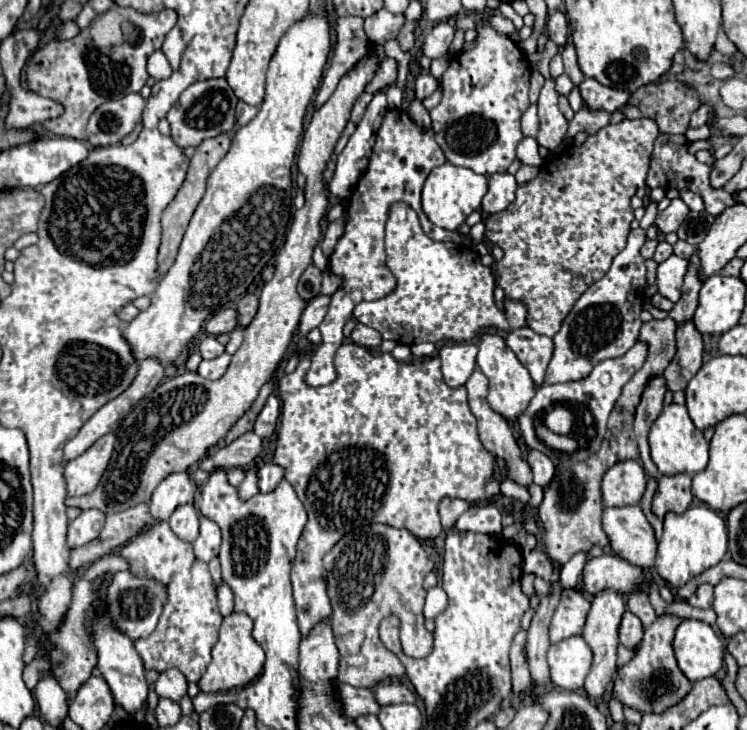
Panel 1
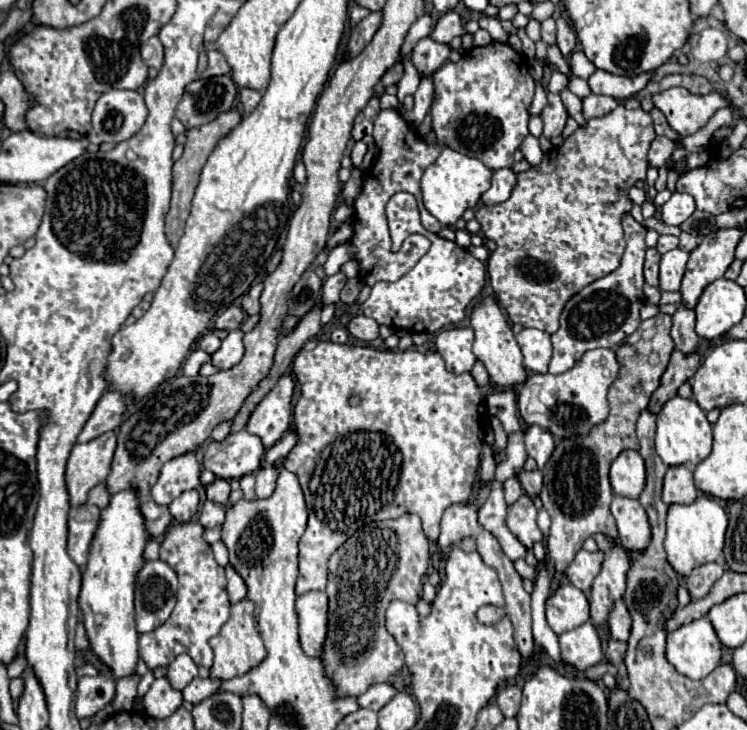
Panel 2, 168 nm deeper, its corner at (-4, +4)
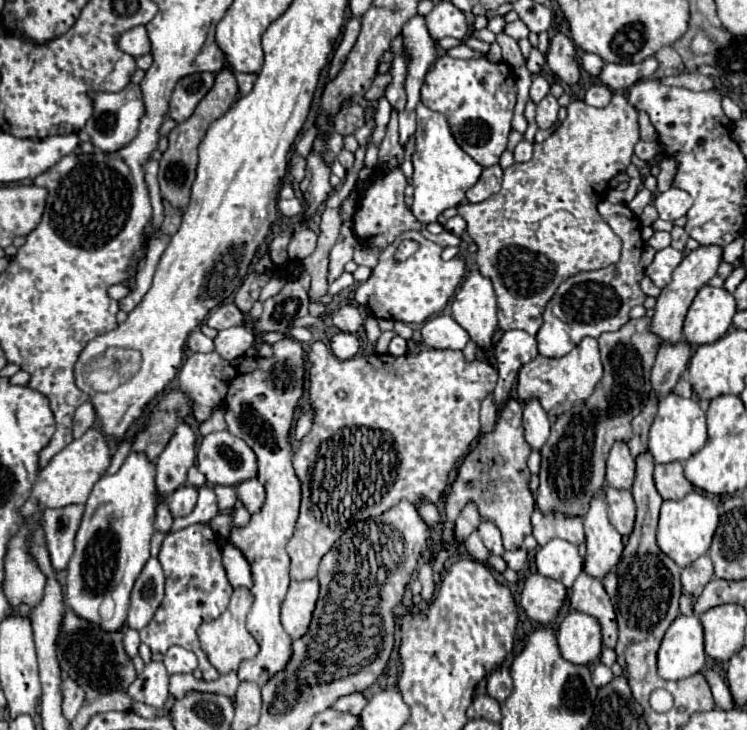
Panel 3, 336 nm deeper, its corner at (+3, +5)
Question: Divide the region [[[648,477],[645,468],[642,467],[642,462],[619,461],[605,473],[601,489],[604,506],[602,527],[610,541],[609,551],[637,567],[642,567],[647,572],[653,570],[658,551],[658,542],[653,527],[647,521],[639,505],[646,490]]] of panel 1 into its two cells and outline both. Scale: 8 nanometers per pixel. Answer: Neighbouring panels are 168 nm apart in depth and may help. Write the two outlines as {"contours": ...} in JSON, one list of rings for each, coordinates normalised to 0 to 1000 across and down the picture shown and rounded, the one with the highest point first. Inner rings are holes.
{"contours":[[[[834,630],[823,634],[806,658],[809,696],[855,692],[865,671],[867,653],[857,632]]],[[[857,692],[809,696],[806,700],[806,722],[817,741],[815,755],[837,766],[837,768],[859,777],[866,784],[874,781],[881,755],[881,742],[874,722],[866,714]]]]}

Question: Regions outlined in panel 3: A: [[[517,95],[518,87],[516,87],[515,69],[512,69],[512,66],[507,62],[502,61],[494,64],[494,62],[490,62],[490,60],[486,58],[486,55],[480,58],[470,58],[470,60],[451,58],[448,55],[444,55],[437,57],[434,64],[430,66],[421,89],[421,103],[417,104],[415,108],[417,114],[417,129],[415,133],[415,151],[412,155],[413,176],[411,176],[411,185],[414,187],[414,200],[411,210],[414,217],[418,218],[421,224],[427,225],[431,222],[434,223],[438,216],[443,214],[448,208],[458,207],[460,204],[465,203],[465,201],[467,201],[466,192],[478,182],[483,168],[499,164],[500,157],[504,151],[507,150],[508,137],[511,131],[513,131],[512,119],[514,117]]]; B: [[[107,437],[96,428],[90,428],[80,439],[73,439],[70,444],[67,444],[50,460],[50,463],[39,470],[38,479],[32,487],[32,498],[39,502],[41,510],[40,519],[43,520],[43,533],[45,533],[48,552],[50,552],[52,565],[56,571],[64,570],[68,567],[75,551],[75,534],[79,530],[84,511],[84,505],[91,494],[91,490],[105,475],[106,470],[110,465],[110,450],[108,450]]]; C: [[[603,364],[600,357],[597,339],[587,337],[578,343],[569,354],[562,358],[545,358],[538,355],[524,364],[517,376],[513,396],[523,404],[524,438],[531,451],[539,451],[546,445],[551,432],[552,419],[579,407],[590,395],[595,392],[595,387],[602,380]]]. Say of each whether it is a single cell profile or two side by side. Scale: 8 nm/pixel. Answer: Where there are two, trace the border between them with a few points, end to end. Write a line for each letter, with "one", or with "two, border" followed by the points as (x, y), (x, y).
A: two, border (421, 103), (437, 111), (445, 119), (453, 139), (483, 167)
B: two, border (83, 505), (81, 503), (71, 503), (61, 507), (42, 508)
C: two, border (523, 405), (531, 398), (536, 398), (542, 408), (552, 418)

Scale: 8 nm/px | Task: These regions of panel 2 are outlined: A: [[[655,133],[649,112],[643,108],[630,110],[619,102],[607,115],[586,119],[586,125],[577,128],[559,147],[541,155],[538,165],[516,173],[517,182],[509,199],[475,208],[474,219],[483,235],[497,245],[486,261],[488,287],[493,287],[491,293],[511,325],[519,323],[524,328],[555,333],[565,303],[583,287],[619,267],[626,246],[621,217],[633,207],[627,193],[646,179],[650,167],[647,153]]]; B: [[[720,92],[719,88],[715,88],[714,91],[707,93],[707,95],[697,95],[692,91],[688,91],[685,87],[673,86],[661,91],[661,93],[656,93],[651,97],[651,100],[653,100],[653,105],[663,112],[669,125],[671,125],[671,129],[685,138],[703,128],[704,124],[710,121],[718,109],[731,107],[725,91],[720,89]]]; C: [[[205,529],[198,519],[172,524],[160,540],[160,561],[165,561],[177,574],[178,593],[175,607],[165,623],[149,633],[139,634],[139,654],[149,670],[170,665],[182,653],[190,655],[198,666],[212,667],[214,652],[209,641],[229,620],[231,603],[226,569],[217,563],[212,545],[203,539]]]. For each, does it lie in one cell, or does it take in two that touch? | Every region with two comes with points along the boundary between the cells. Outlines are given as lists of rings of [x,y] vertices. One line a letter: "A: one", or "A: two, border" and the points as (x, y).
A: one
B: one
C: one

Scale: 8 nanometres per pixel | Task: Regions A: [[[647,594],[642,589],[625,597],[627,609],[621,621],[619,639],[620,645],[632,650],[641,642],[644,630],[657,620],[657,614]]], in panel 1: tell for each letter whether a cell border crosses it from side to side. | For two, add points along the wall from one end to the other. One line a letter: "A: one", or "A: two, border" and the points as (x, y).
A: two, border (626, 609), (630, 610), (638, 618), (644, 629)

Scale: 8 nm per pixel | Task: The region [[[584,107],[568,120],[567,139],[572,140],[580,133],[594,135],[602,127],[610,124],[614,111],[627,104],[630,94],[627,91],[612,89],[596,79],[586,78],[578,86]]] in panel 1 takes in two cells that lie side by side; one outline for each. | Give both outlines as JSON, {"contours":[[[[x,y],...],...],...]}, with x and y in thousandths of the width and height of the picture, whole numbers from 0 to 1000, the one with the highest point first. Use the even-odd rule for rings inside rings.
{"contours":[[[[791,107],[782,108],[774,121],[784,148],[791,152],[813,152],[815,156],[831,151],[843,132],[839,125],[819,122]]],[[[782,145],[770,153],[767,163],[760,164],[759,190],[766,192],[776,182],[795,185],[806,174],[817,170],[818,156],[813,152],[791,152]]]]}

